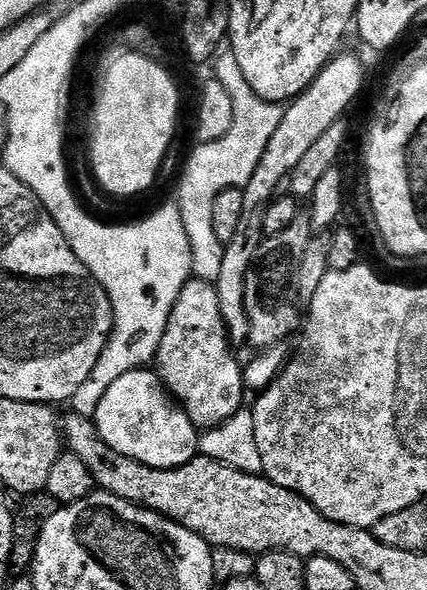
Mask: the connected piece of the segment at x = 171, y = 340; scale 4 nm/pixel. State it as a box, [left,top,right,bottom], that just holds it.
[155,277,247,432]

